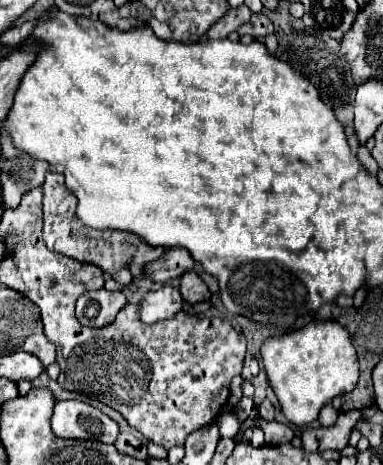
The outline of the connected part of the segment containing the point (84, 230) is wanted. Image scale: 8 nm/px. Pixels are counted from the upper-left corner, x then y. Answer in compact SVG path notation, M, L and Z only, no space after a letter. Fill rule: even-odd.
M49 171L43 183L43 239L49 249L63 253L75 261L81 263L93 263L99 269L103 269L109 275L115 275L123 267L131 267L131 273L135 277L143 277L143 265L149 261L155 261L161 257L165 249L151 247L147 241L143 241L139 235L129 231L97 231L87 225L83 225L75 215L77 199L67 189L65 177L61 173Z

